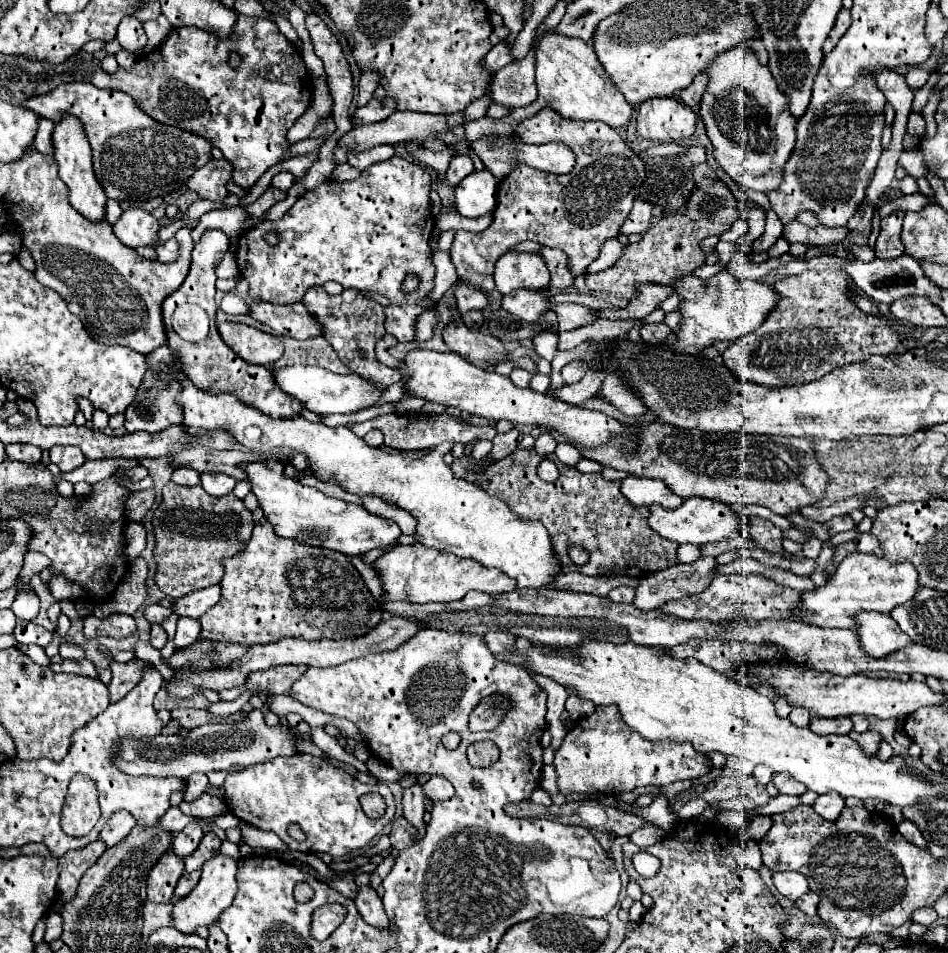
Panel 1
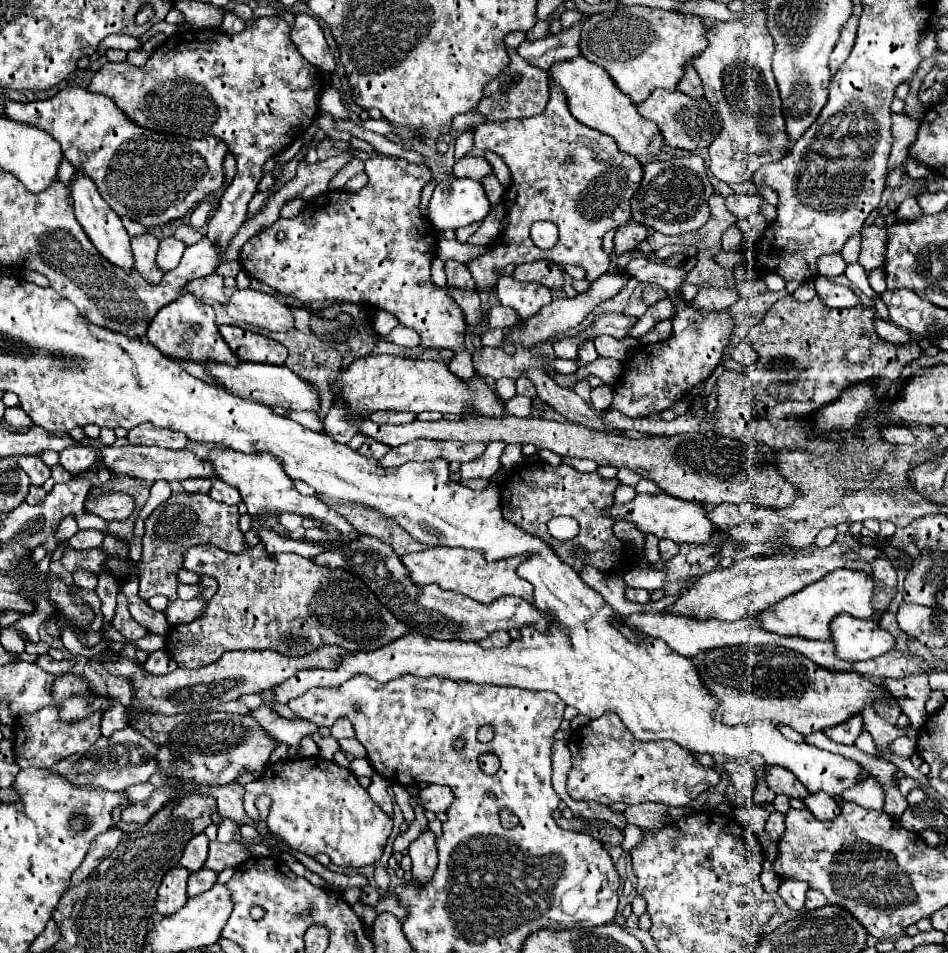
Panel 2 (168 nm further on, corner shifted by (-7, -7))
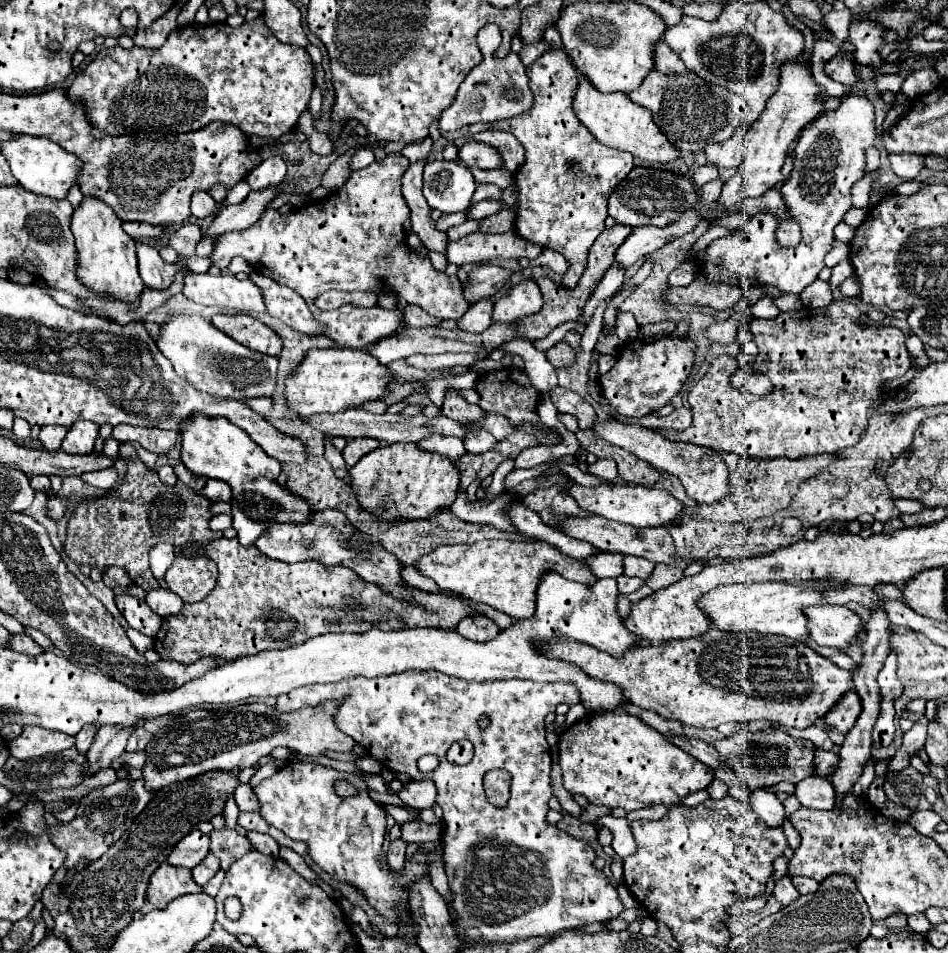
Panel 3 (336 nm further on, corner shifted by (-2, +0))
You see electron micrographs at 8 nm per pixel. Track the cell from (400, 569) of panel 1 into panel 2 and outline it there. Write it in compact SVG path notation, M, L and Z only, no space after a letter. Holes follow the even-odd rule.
M428 548L422 552L414 552L414 554L406 554L402 558L404 566L410 572L410 578L414 584L418 586L426 586L426 584L438 584L442 590L452 590L452 592L460 592L464 596L470 596L482 604L490 604L496 598L502 596L518 596L530 604L534 604L534 596L532 596L532 584L526 582L524 578L518 578L516 574L516 566L518 562L524 562L526 558L522 558L522 554L518 554L518 558L504 558L498 562L486 562L486 558L482 558L480 550L466 550L466 548Z

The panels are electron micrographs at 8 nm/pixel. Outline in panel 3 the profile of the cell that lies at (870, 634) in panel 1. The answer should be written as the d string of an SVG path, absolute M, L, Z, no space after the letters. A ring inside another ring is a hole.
M843 605L807 607L811 639L821 647L847 651L865 631L857 613Z

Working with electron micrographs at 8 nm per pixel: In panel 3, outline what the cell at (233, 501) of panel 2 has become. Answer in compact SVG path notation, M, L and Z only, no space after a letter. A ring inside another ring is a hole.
M207 479L201 495L205 495L211 501L229 501L231 499L229 485L225 481L219 481L219 479Z

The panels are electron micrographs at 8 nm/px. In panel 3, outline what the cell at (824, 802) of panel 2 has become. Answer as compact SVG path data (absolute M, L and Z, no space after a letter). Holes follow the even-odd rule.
M807 777L801 783L797 783L795 789L797 799L801 801L803 807L809 809L831 809L835 807L835 787L827 779L817 779L817 777Z

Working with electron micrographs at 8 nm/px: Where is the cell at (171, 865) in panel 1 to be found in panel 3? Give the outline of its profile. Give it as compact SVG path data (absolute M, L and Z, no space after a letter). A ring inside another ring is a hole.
M161 863L161 867L149 879L147 899L157 909L161 909L161 907L167 907L175 897L181 897L187 893L197 893L197 891L201 891L201 887L197 887L197 883L193 883L189 869Z

